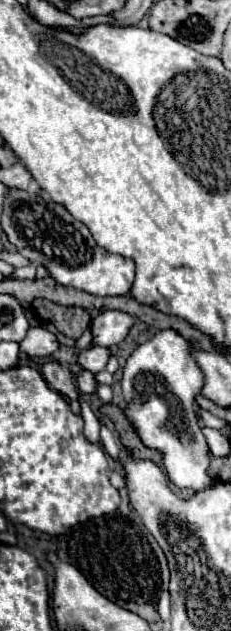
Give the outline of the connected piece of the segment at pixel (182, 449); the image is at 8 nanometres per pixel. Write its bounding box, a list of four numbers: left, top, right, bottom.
[121,328,215,492]

